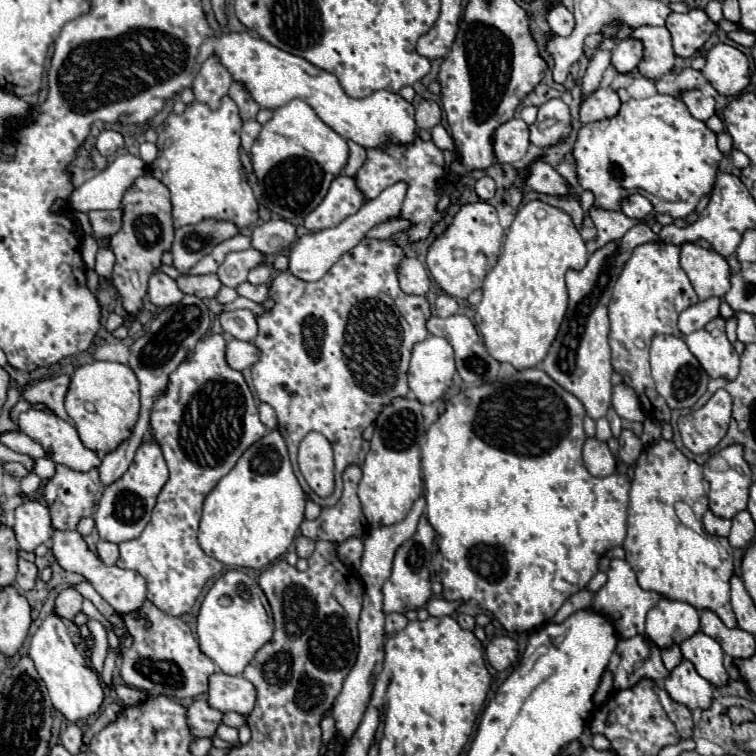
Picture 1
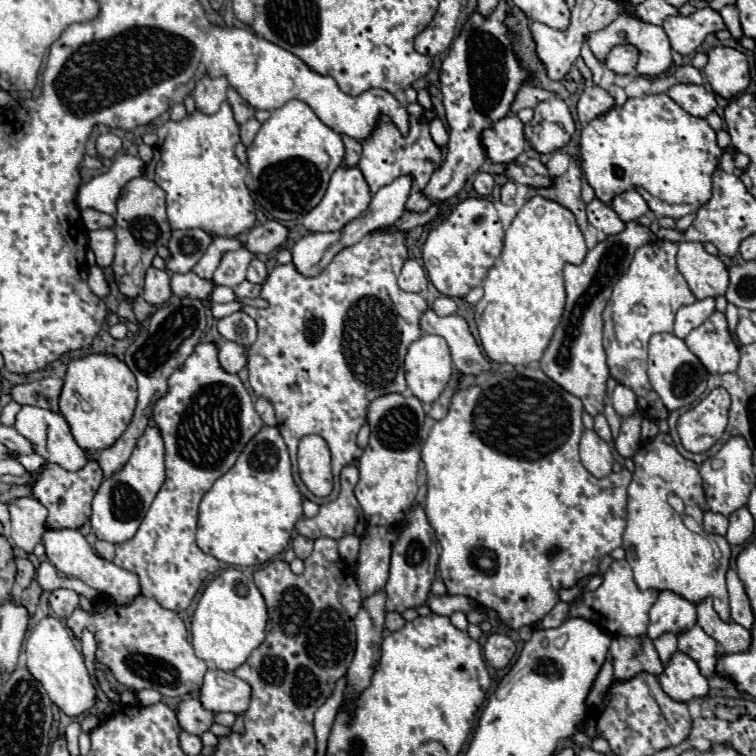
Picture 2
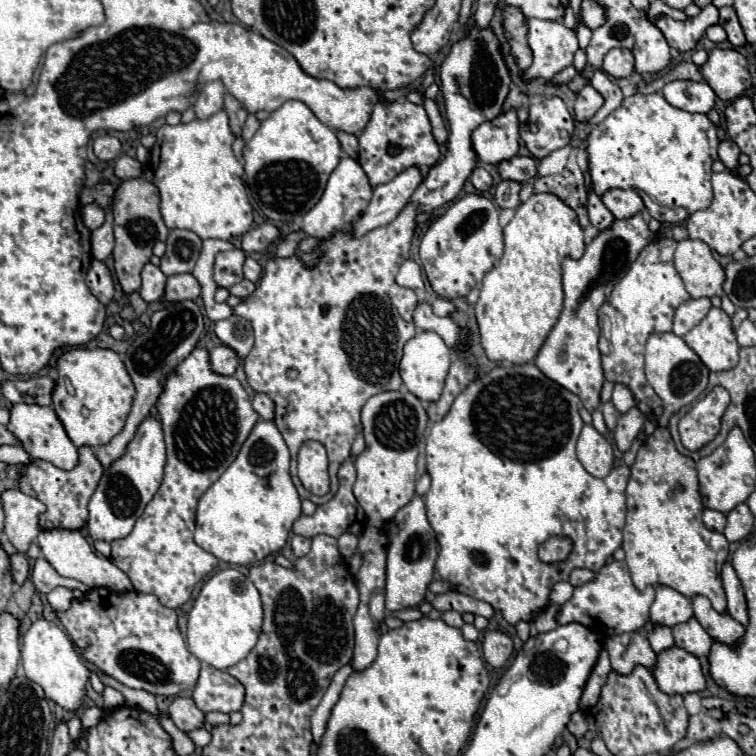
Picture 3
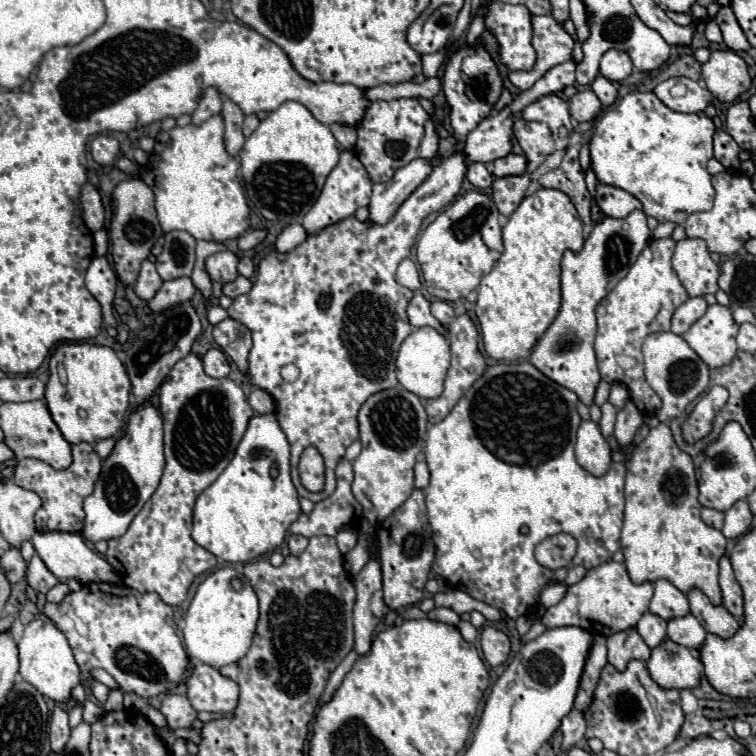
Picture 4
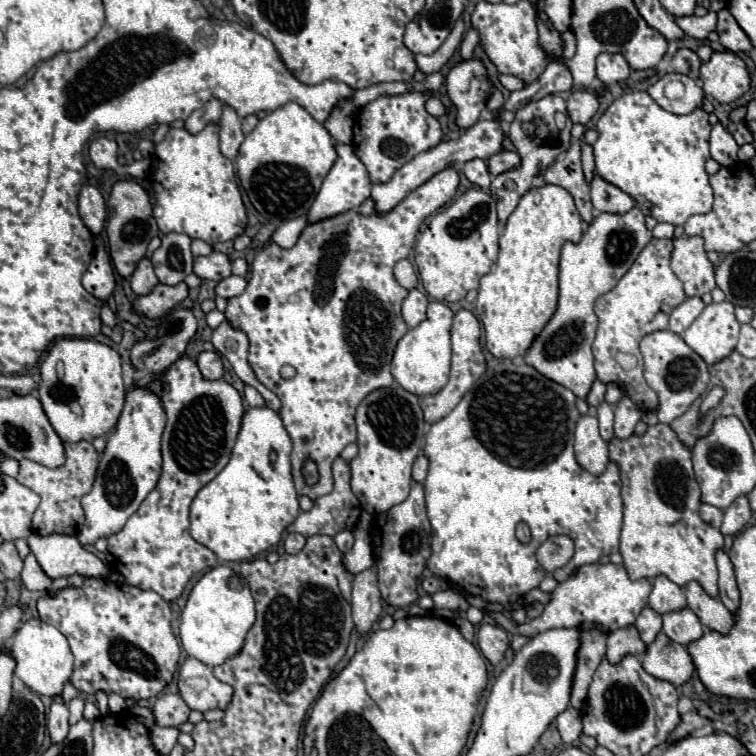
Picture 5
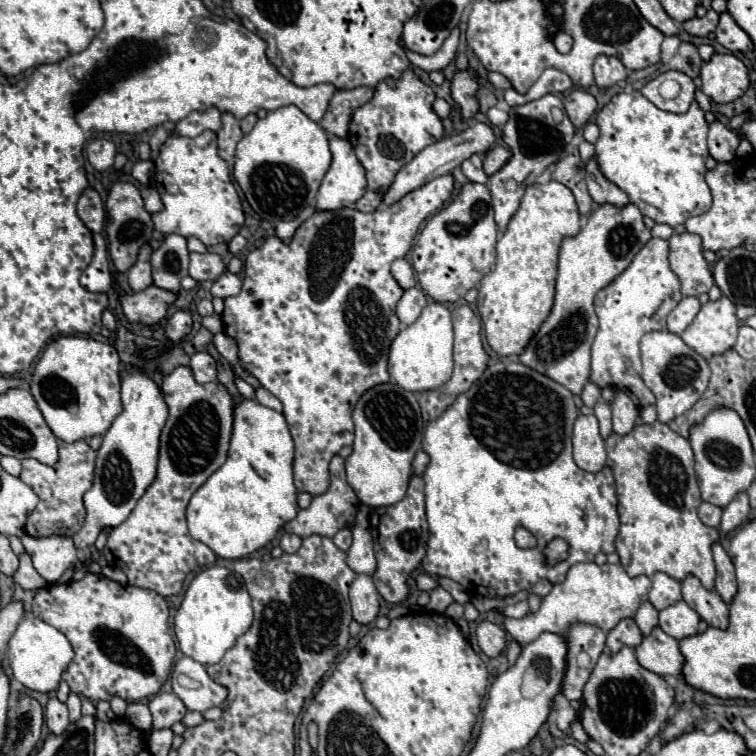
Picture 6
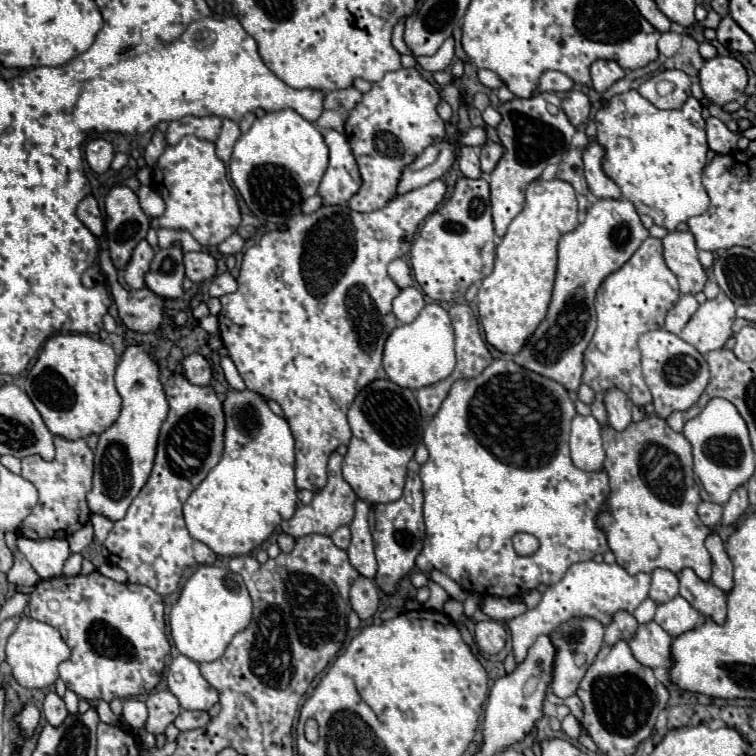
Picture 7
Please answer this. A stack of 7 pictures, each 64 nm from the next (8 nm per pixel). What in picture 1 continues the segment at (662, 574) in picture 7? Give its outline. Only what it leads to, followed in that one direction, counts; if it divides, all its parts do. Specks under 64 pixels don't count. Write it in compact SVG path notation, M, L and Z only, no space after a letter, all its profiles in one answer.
M660 598L660 602L648 612L646 636L658 646L670 646L672 642L680 644L688 636L700 630L700 614L688 602Z

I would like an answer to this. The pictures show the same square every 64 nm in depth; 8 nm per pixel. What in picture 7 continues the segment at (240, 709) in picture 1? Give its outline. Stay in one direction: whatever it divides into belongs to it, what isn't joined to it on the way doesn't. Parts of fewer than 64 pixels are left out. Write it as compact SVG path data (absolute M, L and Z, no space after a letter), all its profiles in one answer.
M176 656L166 672L168 690L178 698L182 710L210 710L216 702L216 690L204 680L200 668L188 656Z

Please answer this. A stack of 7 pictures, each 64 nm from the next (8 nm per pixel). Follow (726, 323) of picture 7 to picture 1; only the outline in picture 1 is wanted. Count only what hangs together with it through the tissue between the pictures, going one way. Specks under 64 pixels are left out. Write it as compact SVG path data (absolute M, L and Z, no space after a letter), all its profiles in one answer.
M716 316L704 328L688 334L686 344L690 352L700 360L708 376L734 380L740 368L740 356L726 338L724 326L726 320L722 316Z

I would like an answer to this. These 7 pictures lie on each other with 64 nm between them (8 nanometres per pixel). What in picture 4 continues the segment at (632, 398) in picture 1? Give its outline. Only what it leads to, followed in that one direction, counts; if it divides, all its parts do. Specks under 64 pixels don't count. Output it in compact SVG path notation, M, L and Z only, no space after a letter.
M612 384L610 396L608 396L608 402L610 402L610 404L614 404L616 408L622 408L628 398L630 398L630 396L628 396L628 390L626 390L622 384Z

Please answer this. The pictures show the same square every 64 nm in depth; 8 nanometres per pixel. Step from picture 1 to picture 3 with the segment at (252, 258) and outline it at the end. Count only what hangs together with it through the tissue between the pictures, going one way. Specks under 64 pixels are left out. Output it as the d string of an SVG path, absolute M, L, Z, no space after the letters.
M228 250L228 252L216 254L214 282L222 288L230 288L232 284L240 282L244 278L242 264L244 264L244 252L242 250Z

